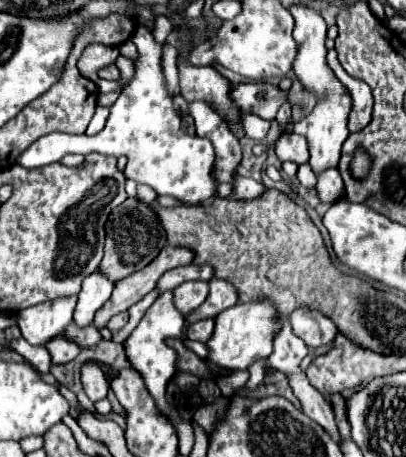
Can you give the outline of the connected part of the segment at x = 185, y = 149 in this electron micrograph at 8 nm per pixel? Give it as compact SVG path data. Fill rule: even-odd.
M136 27L130 39L138 49L138 59L134 61L136 73L120 93L118 101L110 107L106 127L94 137L50 133L34 141L16 163L34 169L56 163L68 153L124 155L128 159L128 167L124 169L126 179L150 185L158 195L170 195L182 205L202 205L216 197L218 181L214 179L214 147L208 139L182 131L182 119L172 105L172 95L166 91L166 79L162 75L162 43L154 41L148 27Z

